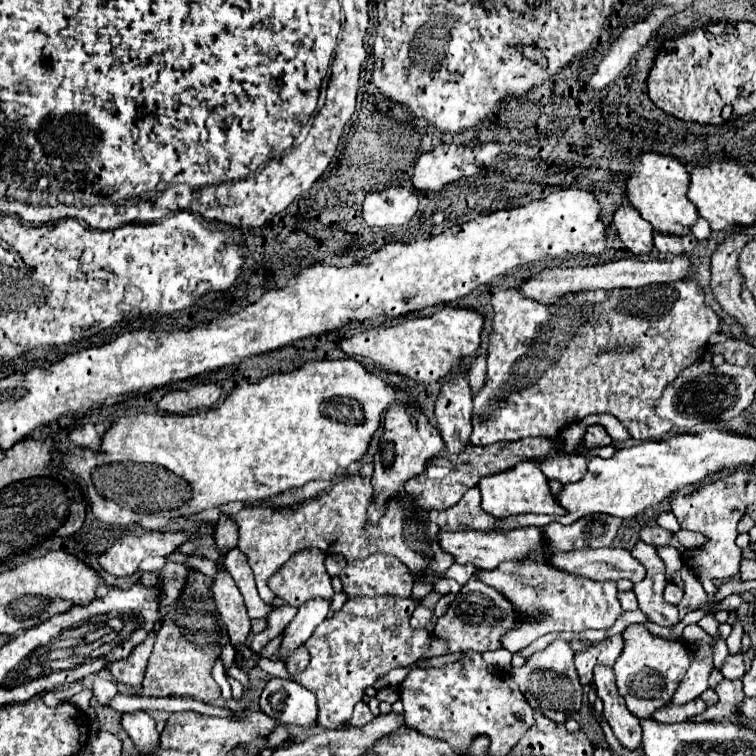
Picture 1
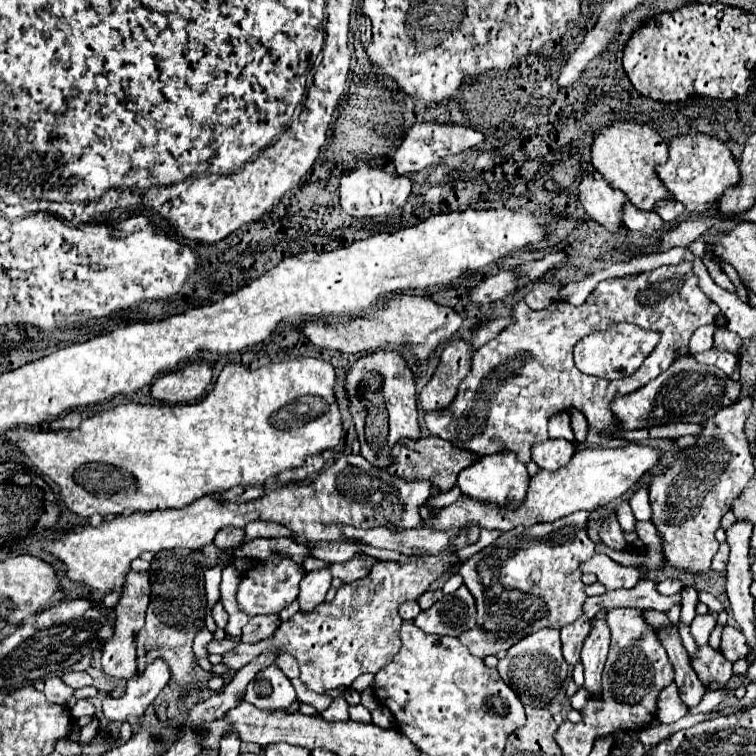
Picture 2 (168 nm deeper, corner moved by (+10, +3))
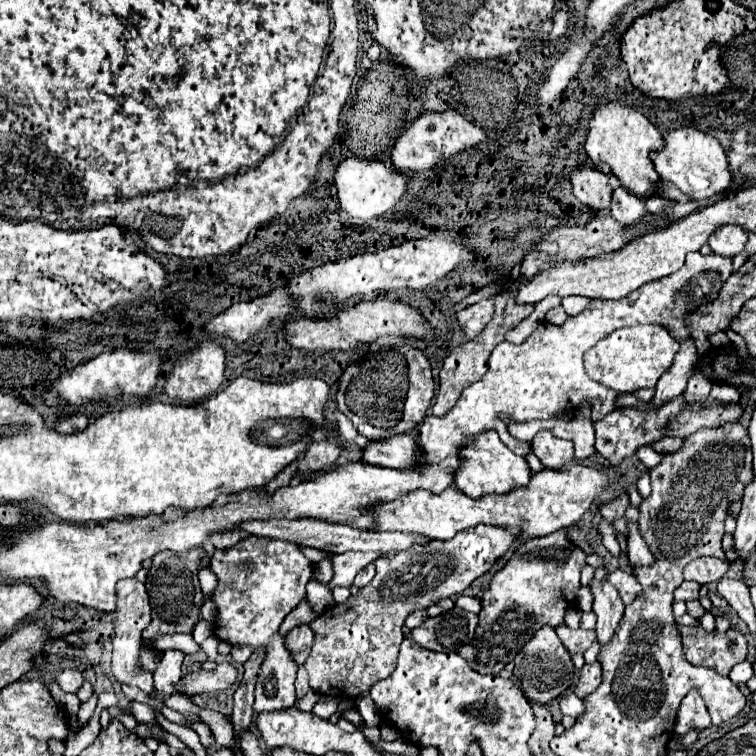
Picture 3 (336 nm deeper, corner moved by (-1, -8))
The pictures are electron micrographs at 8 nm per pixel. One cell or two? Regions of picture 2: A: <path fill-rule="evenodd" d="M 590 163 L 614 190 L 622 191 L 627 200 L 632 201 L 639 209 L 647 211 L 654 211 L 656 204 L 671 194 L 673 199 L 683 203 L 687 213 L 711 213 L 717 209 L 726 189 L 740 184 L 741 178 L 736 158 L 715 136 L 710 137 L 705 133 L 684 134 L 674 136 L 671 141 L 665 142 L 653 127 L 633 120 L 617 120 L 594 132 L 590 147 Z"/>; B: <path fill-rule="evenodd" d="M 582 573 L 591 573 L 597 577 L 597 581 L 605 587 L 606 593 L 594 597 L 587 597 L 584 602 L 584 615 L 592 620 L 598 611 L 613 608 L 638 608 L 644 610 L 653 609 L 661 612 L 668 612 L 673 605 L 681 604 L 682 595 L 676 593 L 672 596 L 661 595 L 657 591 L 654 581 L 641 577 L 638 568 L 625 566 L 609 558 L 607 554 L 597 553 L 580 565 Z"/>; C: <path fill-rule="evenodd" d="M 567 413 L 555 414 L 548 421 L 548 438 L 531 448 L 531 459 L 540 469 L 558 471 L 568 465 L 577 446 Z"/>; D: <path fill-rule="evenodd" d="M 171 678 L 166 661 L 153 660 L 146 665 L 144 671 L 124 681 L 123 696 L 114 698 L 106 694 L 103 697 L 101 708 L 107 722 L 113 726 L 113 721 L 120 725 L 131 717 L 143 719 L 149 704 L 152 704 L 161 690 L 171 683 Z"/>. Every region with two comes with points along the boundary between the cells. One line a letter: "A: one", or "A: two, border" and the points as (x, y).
A: two, border (668, 142), (666, 161), (659, 163), (655, 167), (655, 171), (664, 187), (670, 193)
B: two, border (642, 579), (630, 588), (623, 587), (607, 590)
C: two, border (548, 438), (564, 437), (573, 443)
D: one

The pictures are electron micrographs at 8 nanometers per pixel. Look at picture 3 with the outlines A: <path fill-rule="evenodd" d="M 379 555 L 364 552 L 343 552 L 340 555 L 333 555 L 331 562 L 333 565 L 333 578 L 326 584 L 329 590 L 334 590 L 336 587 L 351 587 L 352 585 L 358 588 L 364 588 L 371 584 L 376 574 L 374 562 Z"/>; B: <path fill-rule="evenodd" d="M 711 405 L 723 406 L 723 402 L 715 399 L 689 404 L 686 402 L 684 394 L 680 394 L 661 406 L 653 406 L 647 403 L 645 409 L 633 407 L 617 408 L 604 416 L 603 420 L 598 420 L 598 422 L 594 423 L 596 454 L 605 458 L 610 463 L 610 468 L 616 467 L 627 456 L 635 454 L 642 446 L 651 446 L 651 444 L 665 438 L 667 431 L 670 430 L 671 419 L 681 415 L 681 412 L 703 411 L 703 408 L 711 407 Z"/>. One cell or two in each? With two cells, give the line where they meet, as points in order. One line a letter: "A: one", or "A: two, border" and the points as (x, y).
A: two, border (373, 563), (368, 563), (353, 578), (353, 584)
B: one

